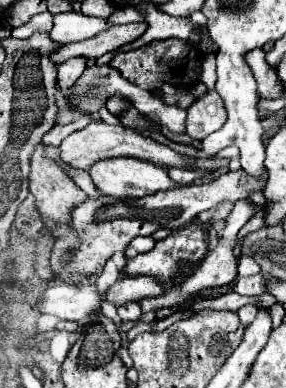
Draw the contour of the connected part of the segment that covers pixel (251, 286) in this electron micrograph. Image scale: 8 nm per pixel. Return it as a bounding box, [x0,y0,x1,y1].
[233,273,269,295]

